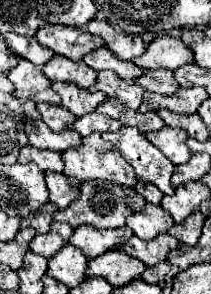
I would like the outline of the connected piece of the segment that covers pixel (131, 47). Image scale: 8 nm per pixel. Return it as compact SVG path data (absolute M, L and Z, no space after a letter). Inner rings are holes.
M93 19L87 23L89 33L97 33L105 39L105 45L119 57L119 59L135 59L137 55L145 53L147 45L141 41L139 35L127 35L121 31L115 31L111 25L107 25L101 19Z

